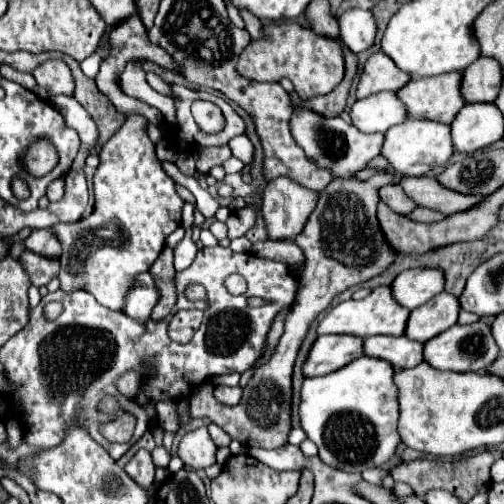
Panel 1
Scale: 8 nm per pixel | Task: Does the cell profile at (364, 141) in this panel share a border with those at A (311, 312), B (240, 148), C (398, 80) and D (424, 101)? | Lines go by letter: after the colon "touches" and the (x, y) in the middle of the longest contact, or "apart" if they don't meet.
A: touches (344, 178)
B: apart
C: apart
D: apart

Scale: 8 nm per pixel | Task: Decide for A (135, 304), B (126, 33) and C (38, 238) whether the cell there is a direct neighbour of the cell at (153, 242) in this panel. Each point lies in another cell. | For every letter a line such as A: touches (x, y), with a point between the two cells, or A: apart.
A: touches (131, 289)
B: touches (139, 114)
C: touches (58, 240)

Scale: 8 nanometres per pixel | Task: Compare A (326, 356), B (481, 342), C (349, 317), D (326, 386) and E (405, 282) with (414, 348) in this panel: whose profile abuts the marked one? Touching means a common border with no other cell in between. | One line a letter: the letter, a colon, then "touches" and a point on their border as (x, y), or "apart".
A: touches (363, 346)
B: touches (423, 351)
C: touches (384, 334)
D: touches (383, 359)
E: apart

